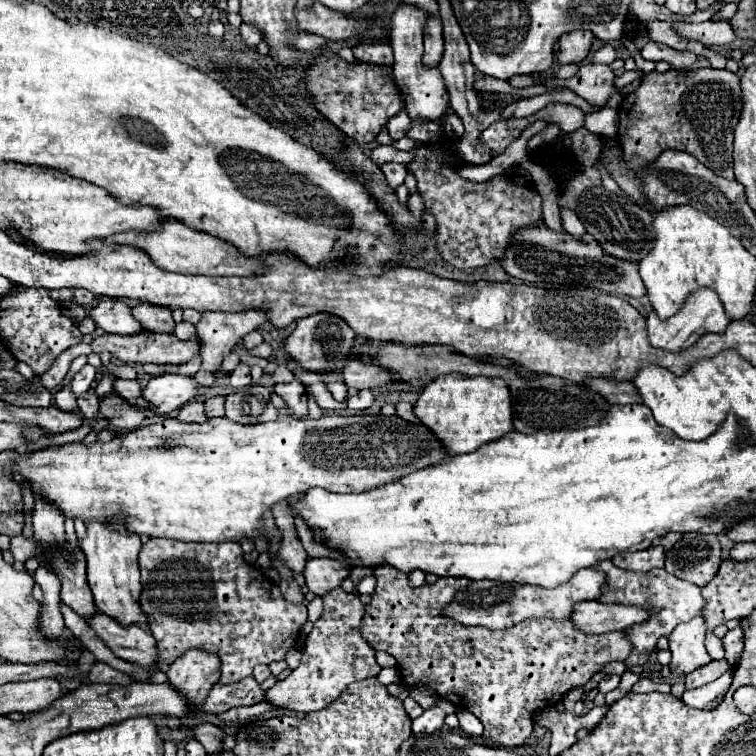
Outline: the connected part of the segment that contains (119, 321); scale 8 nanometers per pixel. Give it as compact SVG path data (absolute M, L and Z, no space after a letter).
M105 298L95 308L89 308L87 316L91 316L95 324L109 334L135 336L143 330L143 326L133 318L131 308L121 300Z

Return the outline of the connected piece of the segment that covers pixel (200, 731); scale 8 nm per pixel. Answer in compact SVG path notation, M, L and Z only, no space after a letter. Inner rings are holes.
M199 722L191 730L193 730L195 738L205 746L205 750L209 754L221 750L221 738L223 738L223 730L221 728L217 728L213 724L207 724L207 722Z

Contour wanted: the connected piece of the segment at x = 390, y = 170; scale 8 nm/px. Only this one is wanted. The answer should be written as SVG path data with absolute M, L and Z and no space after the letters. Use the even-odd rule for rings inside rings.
M391 162L391 164L381 166L381 170L383 170L383 174L385 174L387 184L389 184L393 190L397 190L397 188L405 182L405 176L407 176L407 166L405 166L405 164L395 164L395 162Z

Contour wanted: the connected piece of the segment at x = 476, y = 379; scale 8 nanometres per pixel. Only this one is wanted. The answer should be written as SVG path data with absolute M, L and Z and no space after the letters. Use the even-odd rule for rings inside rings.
M461 374L439 376L423 388L413 412L437 434L439 440L443 440L445 450L451 454L475 452L483 444L503 438L509 434L509 424L513 430L511 390L503 378Z

